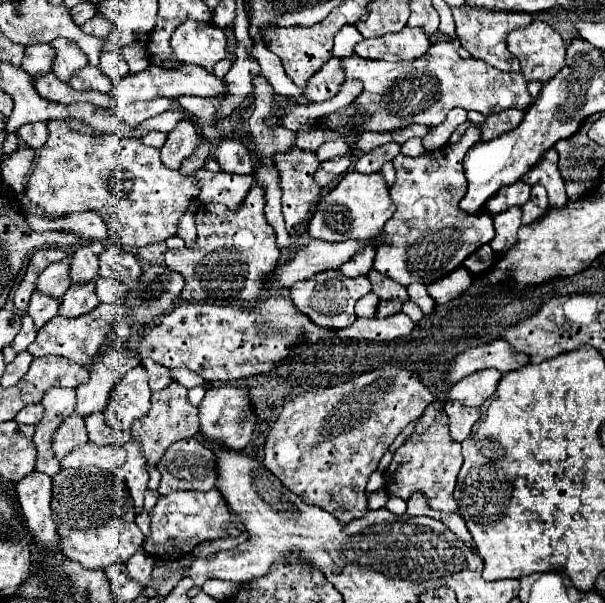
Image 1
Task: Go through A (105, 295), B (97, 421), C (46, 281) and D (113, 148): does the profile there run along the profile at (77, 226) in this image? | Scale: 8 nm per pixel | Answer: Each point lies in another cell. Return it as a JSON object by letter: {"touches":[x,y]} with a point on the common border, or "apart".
{"A":"apart","B":"apart","C":"apart","D":{"touches":[89,210]}}

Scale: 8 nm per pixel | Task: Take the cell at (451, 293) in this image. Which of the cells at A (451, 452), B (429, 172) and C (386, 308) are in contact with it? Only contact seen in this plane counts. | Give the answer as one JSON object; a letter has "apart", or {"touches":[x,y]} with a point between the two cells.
{"A":"apart","B":{"touches":[444,277]},"C":"apart"}

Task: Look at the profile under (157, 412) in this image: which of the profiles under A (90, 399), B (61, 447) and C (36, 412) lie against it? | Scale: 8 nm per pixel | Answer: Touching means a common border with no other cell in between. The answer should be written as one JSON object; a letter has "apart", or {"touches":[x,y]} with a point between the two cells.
{"A":"apart","B":"apart","C":"apart"}

